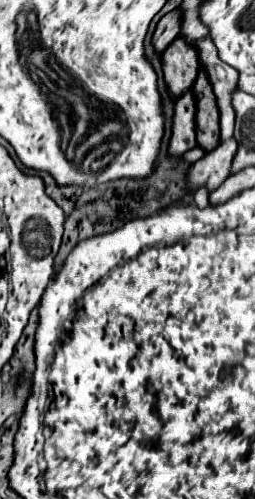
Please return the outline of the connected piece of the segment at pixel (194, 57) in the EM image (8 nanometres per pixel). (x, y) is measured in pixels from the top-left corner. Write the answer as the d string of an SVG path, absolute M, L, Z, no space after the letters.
M176 38L164 52L164 78L168 90L178 98L186 88L190 88L198 76L198 50L186 42L186 38Z

